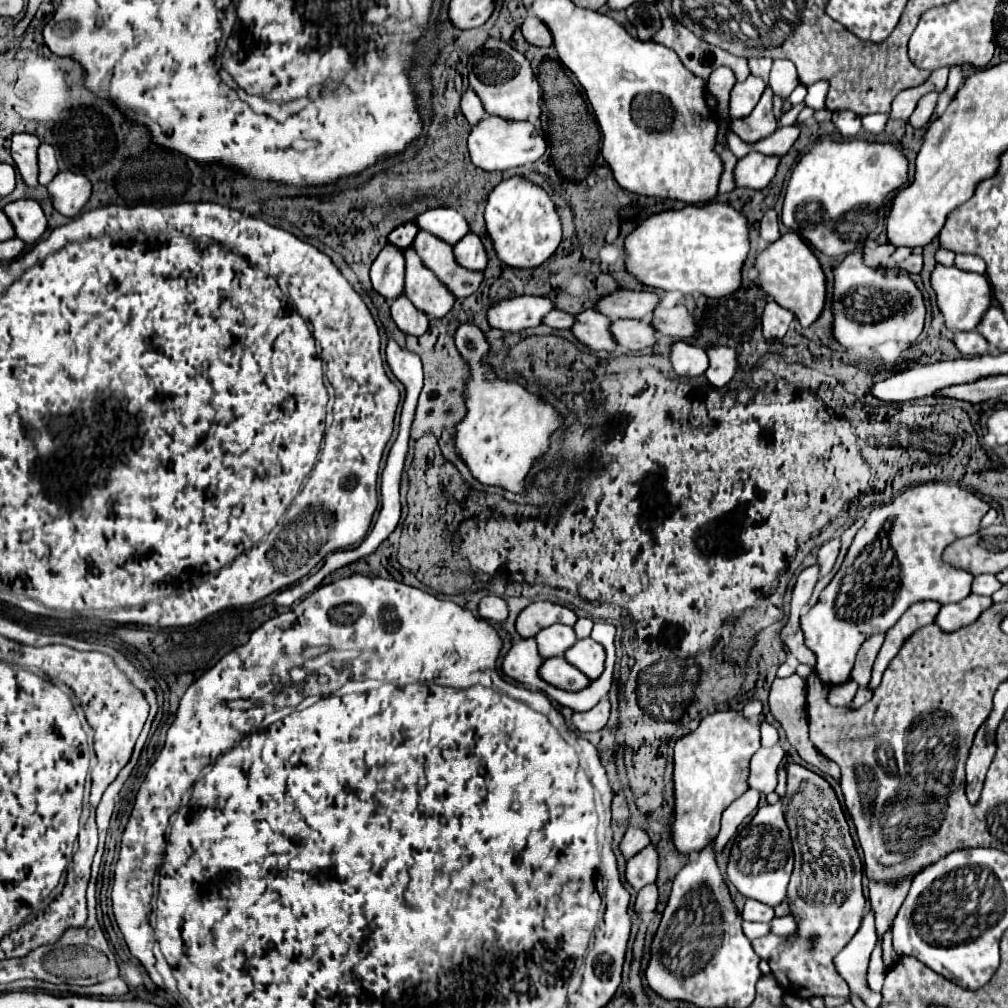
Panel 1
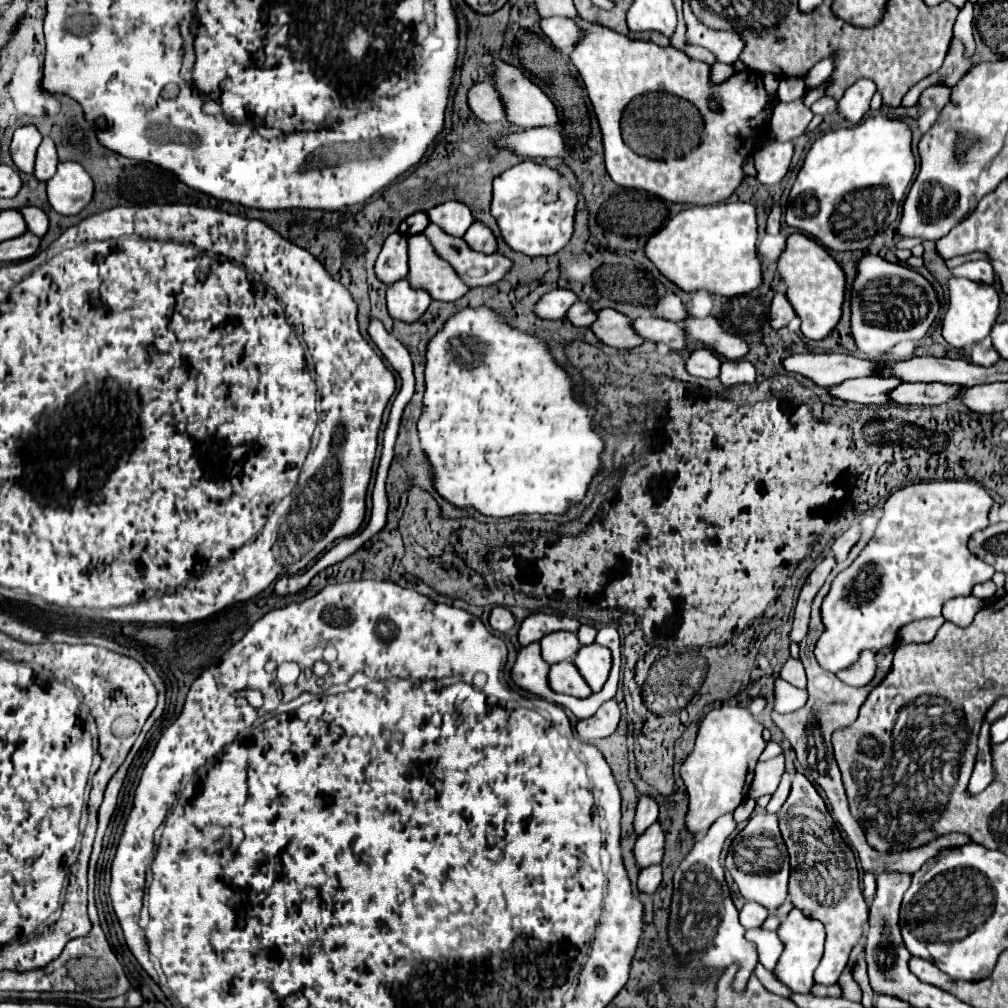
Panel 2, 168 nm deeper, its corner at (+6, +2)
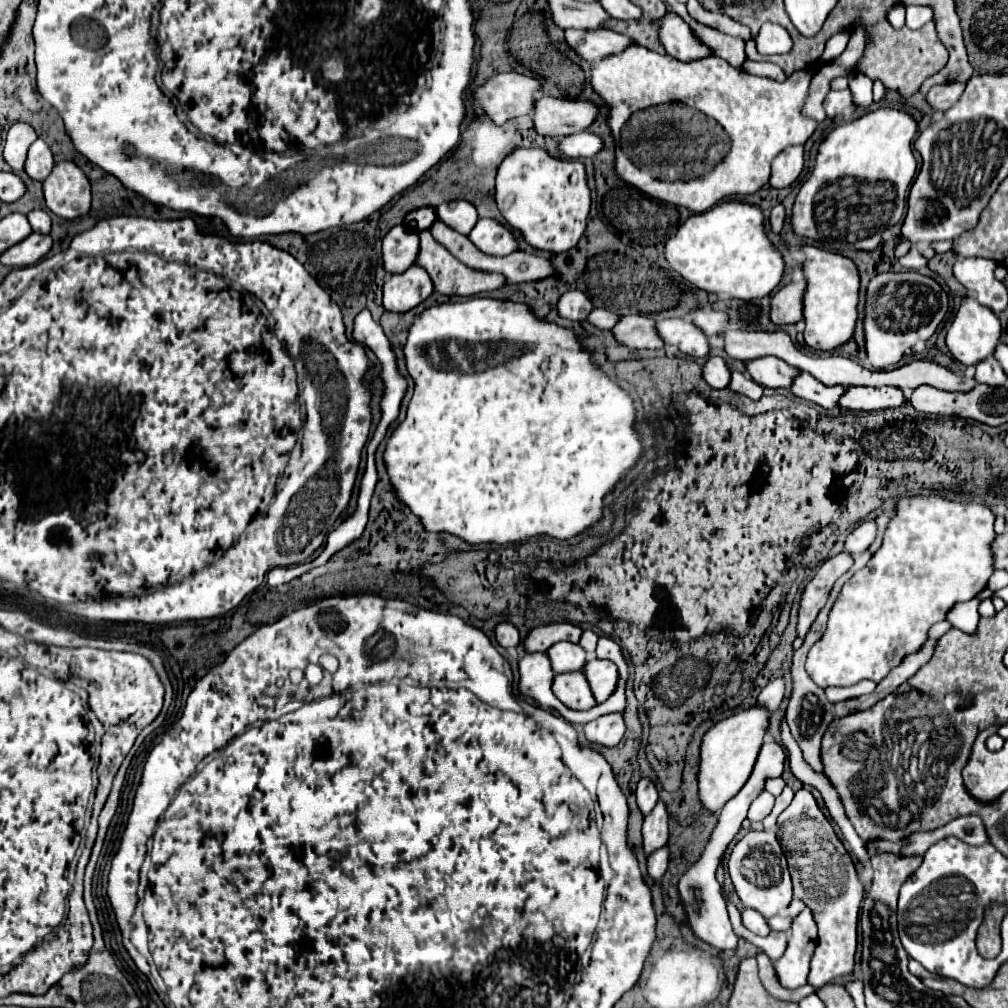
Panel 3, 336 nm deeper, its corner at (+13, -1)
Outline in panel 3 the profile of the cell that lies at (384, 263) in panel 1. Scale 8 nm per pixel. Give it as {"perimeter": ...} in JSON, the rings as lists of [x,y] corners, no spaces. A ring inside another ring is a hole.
{"perimeter":[[[403,224],[391,228],[383,238],[383,262],[385,270],[401,274],[415,264],[419,254],[419,234],[407,230]]]}

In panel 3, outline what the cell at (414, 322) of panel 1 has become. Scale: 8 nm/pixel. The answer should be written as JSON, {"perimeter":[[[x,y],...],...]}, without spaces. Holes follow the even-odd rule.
{"perimeter":[[[413,264],[401,274],[387,276],[383,284],[383,306],[391,312],[407,312],[433,292],[433,282],[425,268]]]}

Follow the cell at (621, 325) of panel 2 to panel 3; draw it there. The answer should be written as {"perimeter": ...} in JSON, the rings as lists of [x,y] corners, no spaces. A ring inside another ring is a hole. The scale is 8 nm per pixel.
{"perimeter":[[[623,316],[613,328],[615,338],[627,348],[663,348],[665,342],[655,330],[655,320],[649,316]]]}

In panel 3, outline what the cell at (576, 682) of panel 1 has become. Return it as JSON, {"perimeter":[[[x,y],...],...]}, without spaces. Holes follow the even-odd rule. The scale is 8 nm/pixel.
{"perimeter":[[[583,672],[557,674],[553,682],[553,692],[567,708],[573,708],[573,710],[589,710],[597,706],[595,696]]]}

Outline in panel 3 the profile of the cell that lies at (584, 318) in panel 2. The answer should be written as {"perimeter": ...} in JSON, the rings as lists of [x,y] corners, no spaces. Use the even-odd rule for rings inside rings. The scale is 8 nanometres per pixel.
{"perimeter":[[[595,308],[595,310],[593,310],[593,314],[589,314],[589,318],[587,318],[587,320],[589,320],[593,326],[597,326],[597,328],[611,330],[611,328],[619,322],[619,318],[621,318],[621,316],[613,314],[613,312],[609,312],[609,310]]]}

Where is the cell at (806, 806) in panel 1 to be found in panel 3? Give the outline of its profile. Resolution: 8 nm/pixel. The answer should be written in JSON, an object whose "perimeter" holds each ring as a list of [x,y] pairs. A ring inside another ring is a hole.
{"perimeter":[[[799,790],[789,808],[781,812],[777,820],[777,838],[789,862],[793,894],[813,910],[819,926],[819,942],[811,958],[811,972],[807,982],[813,988],[821,988],[853,972],[863,884],[857,876],[851,854],[837,838],[831,822],[825,818],[809,790]]]}

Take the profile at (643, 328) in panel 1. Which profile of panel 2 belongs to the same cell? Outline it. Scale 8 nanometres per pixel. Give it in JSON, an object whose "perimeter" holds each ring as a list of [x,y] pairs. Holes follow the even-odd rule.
{"perimeter":[[[640,317],[632,321],[632,329],[636,331],[636,335],[640,335],[646,341],[664,343],[676,351],[686,348],[686,335],[678,323],[660,317],[646,317],[646,319]]]}

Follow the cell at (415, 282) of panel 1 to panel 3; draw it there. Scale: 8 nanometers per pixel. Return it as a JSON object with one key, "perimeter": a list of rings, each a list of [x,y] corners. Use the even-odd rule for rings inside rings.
{"perimeter":[[[423,230],[419,236],[421,236],[421,250],[419,250],[419,256],[417,256],[417,264],[423,266],[429,272],[429,276],[431,276],[437,292],[447,294],[447,296],[475,296],[475,294],[481,294],[481,292],[497,290],[497,288],[501,288],[501,286],[507,284],[507,278],[503,274],[473,270],[473,268],[465,266],[463,262],[459,262],[443,244],[439,244],[431,236],[429,230]]]}

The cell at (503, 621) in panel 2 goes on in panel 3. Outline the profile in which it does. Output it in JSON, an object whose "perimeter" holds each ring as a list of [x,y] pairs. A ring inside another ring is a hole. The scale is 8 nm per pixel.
{"perimeter":[[[501,622],[495,628],[495,638],[497,638],[499,646],[503,646],[503,648],[517,648],[521,644],[519,630],[511,622]]]}

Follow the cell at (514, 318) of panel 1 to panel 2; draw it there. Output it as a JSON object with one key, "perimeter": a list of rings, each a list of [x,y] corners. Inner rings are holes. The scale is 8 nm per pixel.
{"perimeter":[[[556,289],[542,295],[534,303],[534,315],[540,319],[562,319],[572,303],[576,303],[576,295],[566,289]]]}

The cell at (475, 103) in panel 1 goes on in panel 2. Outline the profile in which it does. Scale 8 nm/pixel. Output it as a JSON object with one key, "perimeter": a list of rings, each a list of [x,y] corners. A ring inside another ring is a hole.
{"perimeter":[[[476,83],[468,91],[468,107],[484,123],[496,123],[504,119],[502,103],[496,95],[496,89],[490,83]]]}

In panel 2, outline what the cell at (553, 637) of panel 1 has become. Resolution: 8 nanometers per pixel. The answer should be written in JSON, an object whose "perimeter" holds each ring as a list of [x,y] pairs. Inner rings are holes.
{"perimeter":[[[554,631],[540,639],[540,647],[542,647],[542,659],[552,665],[560,661],[572,661],[576,651],[580,649],[580,643],[576,639],[576,633]]]}

